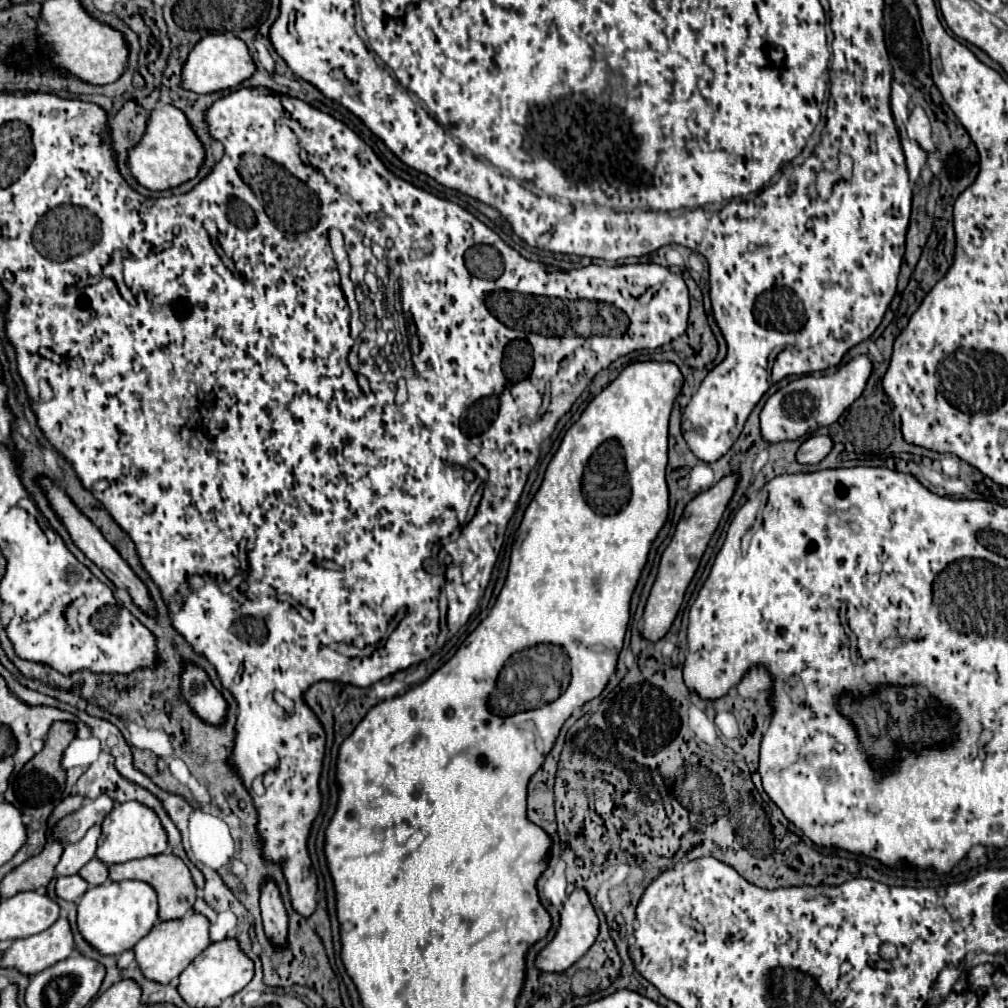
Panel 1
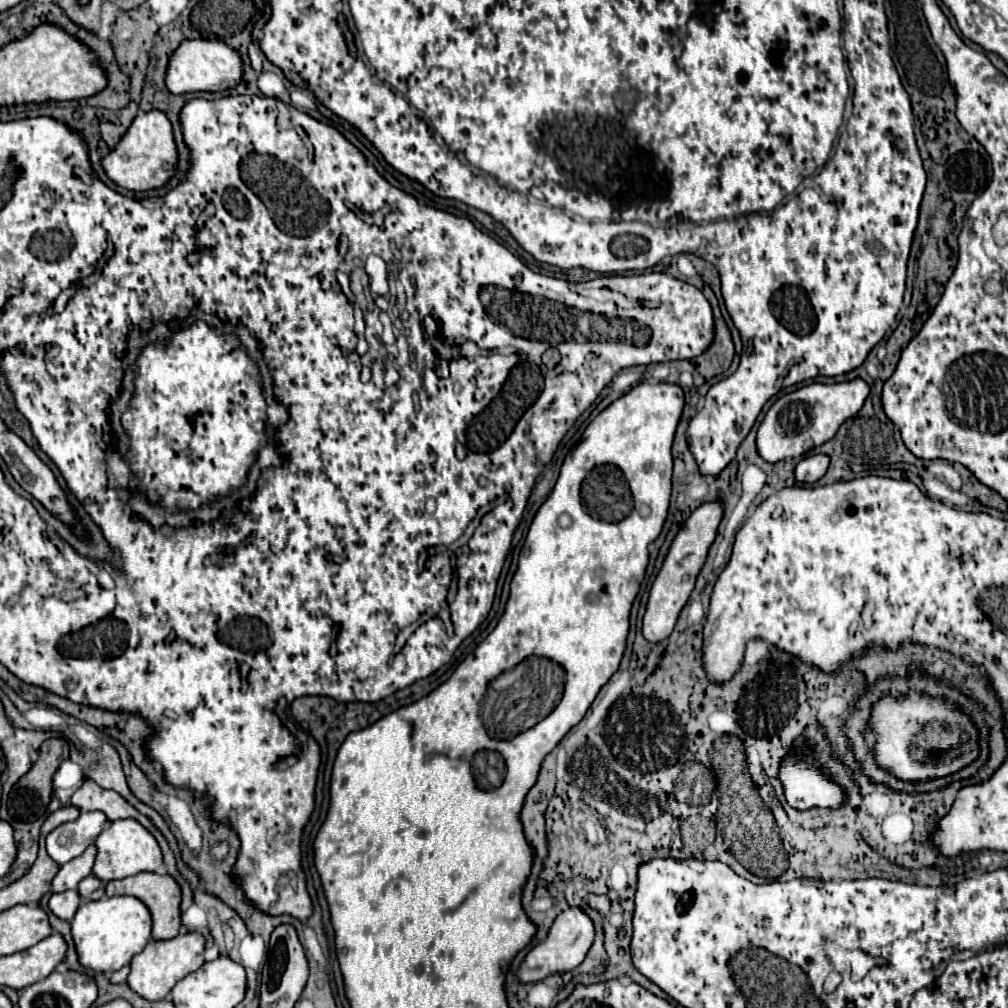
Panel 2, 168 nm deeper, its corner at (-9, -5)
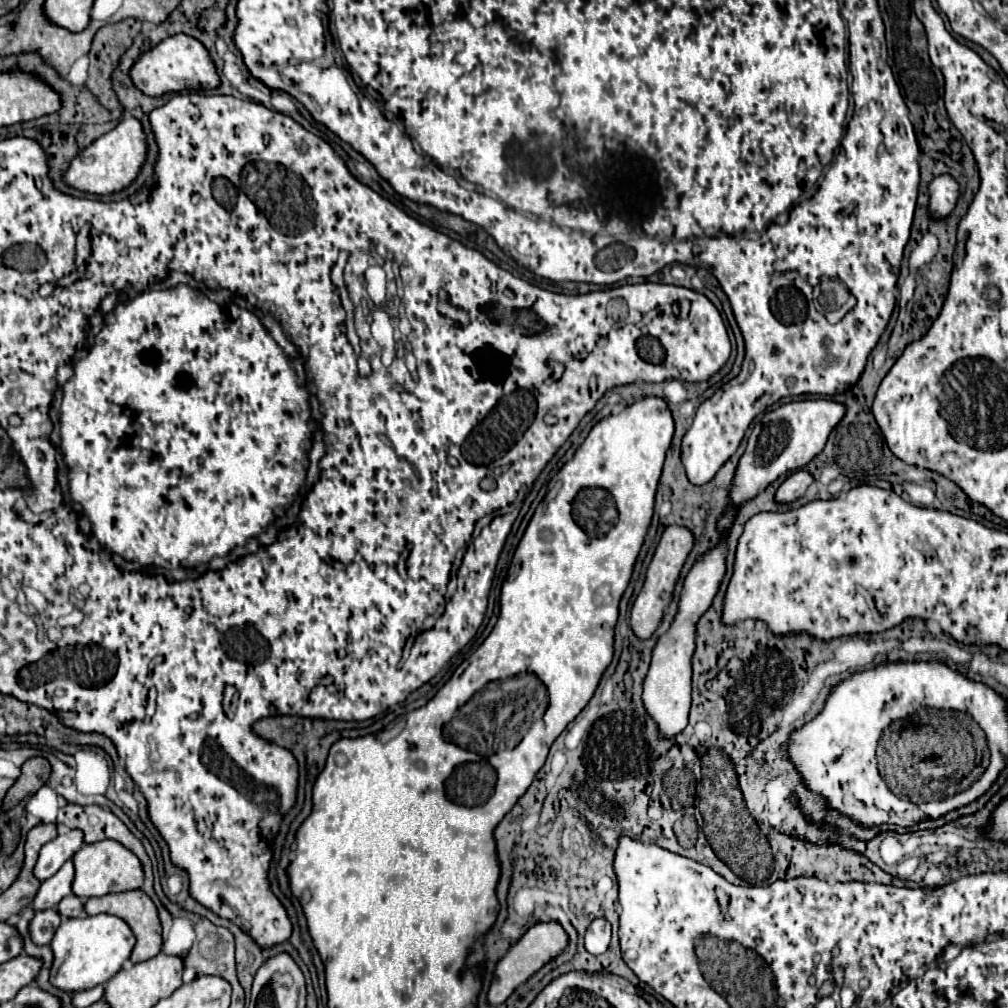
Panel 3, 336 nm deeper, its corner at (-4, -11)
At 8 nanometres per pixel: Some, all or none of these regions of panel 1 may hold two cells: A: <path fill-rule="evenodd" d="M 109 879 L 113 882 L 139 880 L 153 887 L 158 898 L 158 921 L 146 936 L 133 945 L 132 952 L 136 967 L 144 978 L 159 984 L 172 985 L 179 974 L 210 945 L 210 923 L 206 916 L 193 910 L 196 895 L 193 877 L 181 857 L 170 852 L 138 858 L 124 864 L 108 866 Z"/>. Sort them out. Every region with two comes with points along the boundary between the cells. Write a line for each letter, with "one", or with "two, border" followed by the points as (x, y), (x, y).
A: two, border (192, 909), (189, 909), (177, 919), (158, 921)

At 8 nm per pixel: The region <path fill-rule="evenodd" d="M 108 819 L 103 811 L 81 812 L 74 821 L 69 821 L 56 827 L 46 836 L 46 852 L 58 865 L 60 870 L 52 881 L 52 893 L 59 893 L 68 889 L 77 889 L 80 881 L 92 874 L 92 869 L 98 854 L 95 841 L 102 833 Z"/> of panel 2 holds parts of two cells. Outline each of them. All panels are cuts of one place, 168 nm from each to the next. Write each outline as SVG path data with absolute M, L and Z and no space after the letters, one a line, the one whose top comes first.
M103 811L81 812L74 821L59 825L46 836L46 852L59 866L64 865L95 844L107 822Z
M92 844L82 855L61 865L58 874L52 881L51 892L59 893L68 889L77 889L80 881L92 874L97 854L98 848Z

